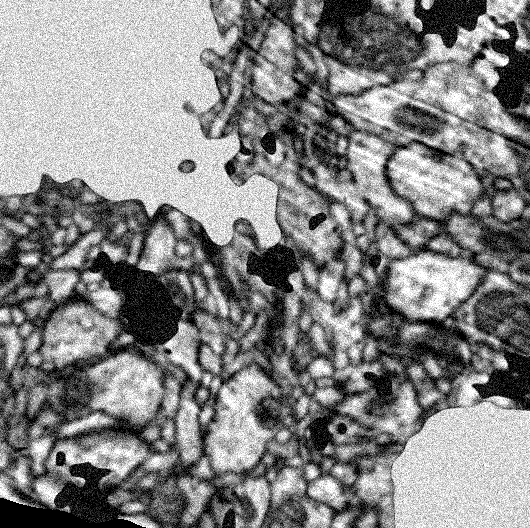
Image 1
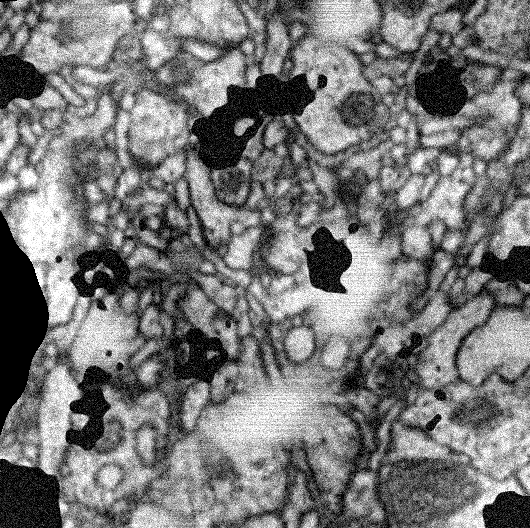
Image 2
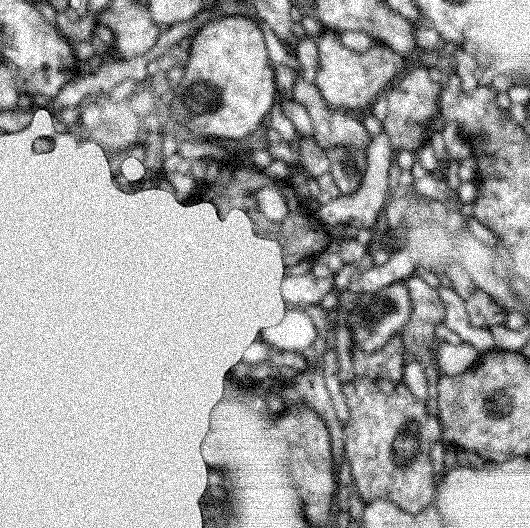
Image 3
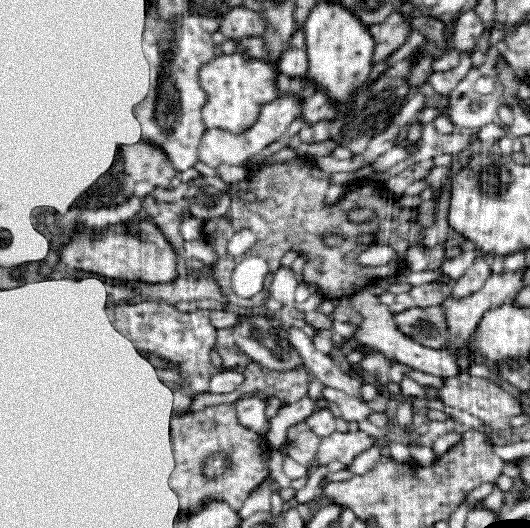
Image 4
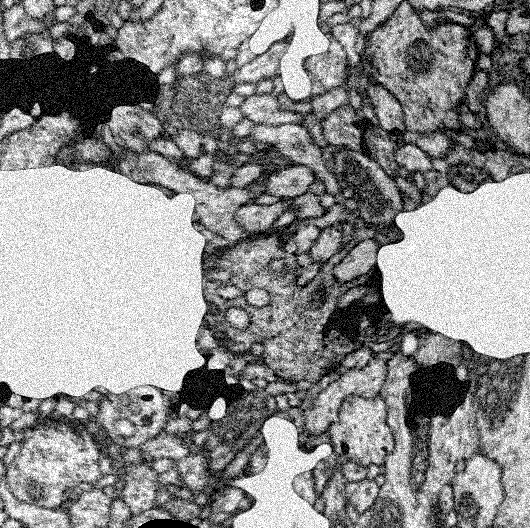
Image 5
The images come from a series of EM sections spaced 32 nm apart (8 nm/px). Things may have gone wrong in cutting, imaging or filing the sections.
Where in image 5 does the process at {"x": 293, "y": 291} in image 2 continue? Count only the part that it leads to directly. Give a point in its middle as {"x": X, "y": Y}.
{"x": 327, "y": 246}

